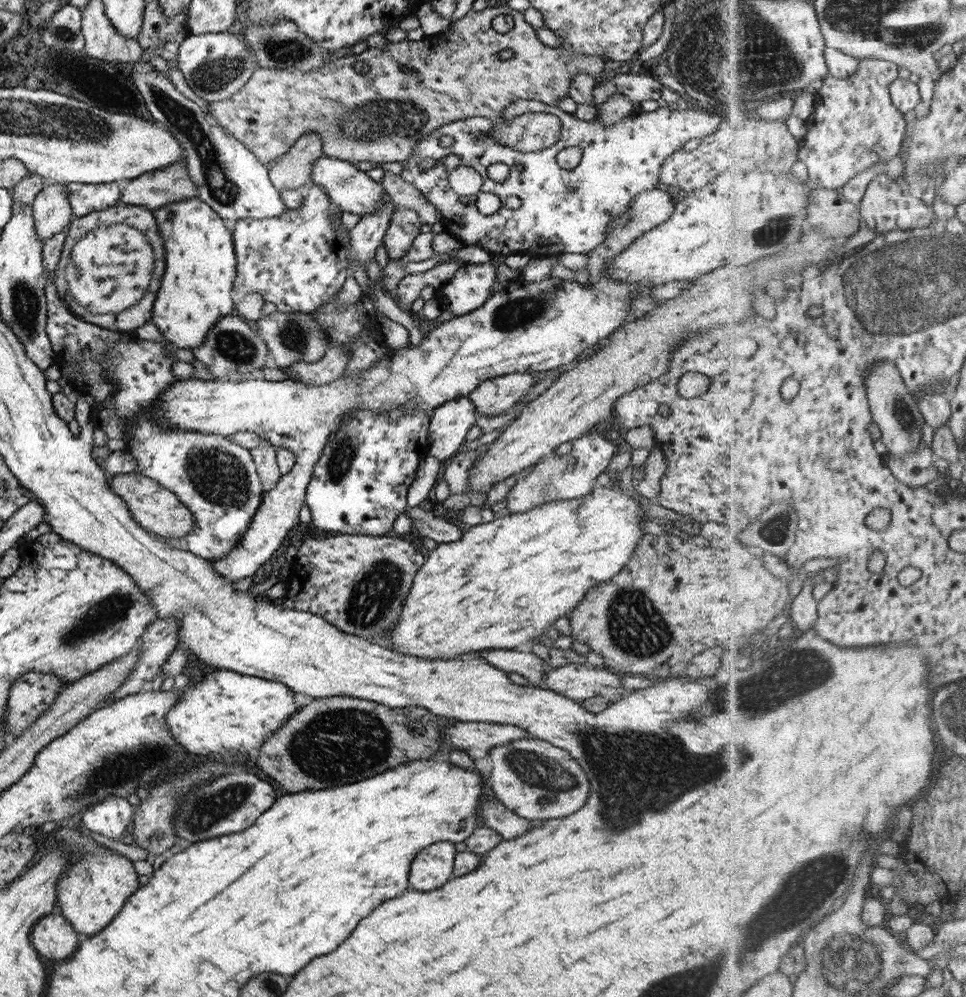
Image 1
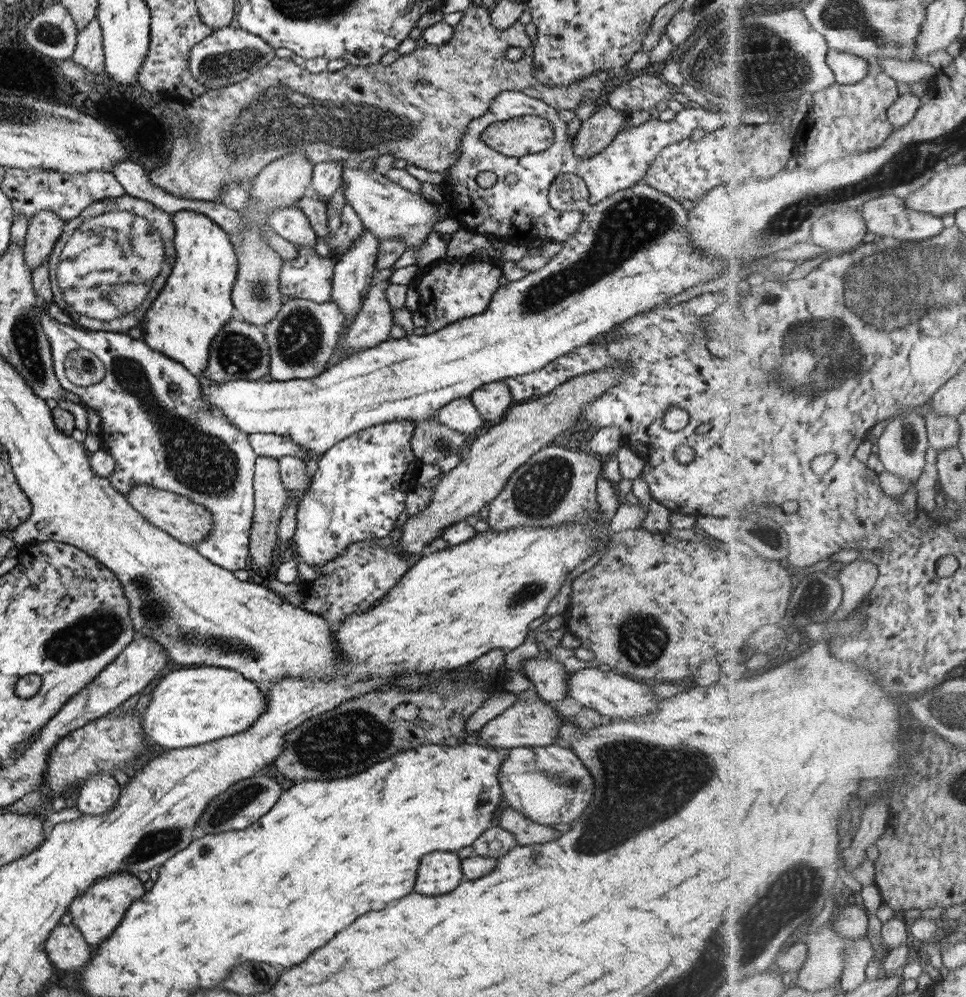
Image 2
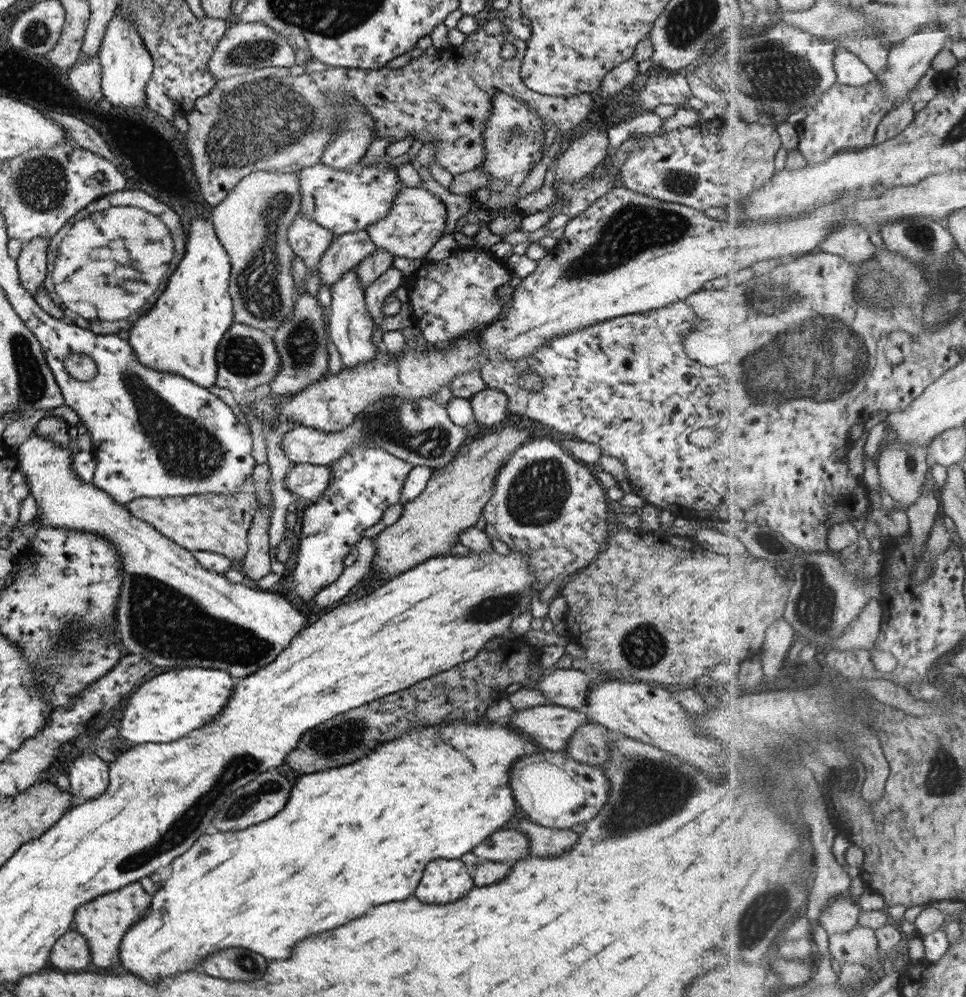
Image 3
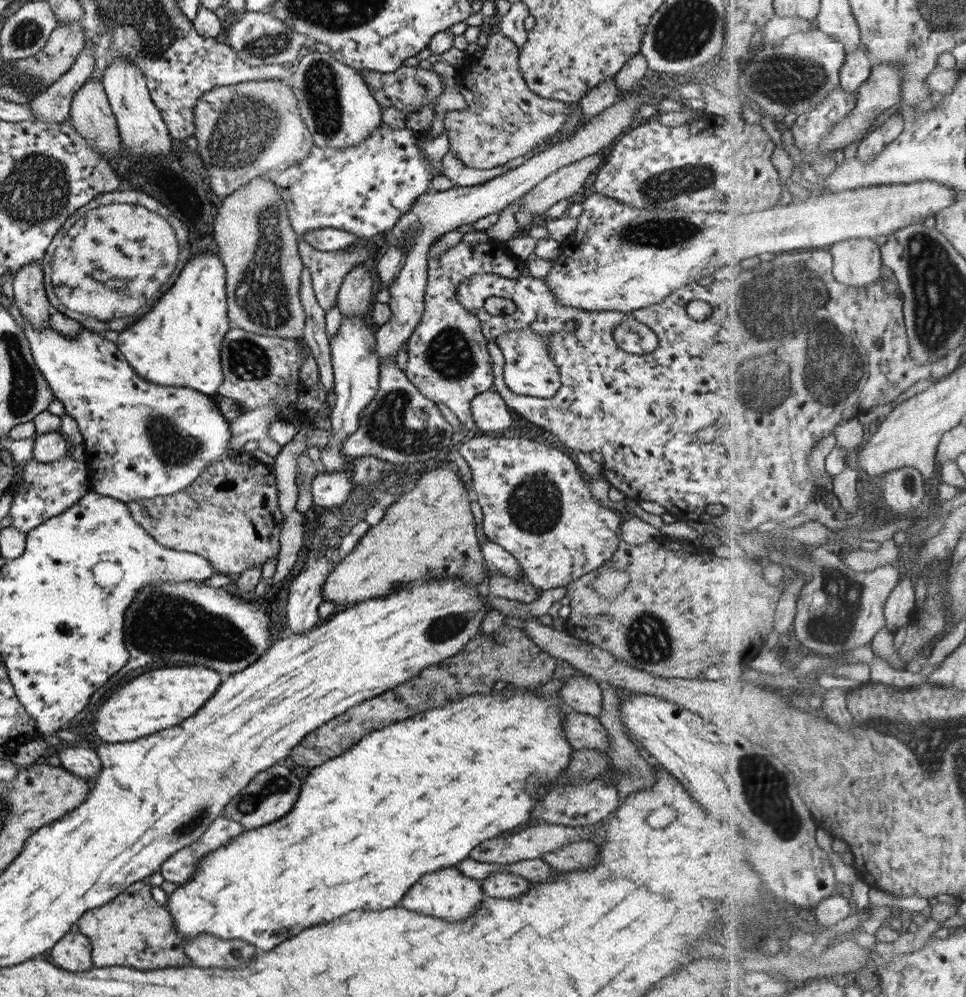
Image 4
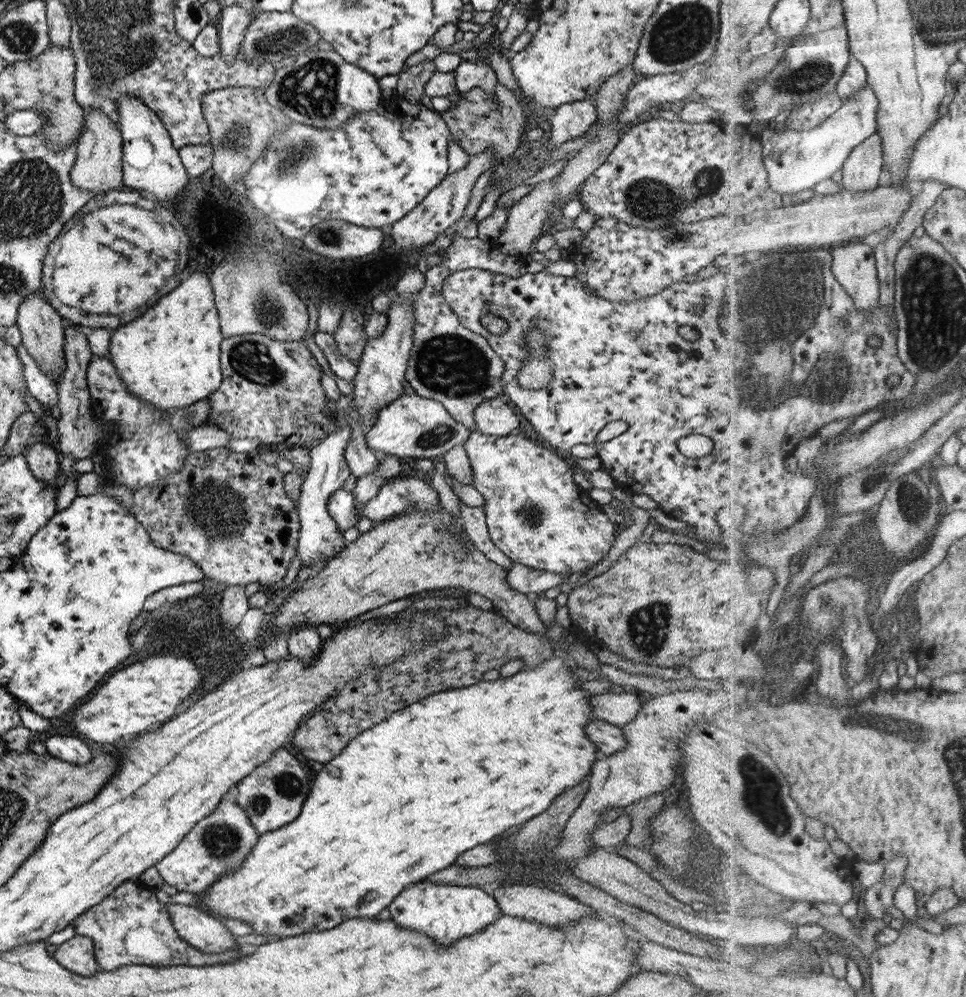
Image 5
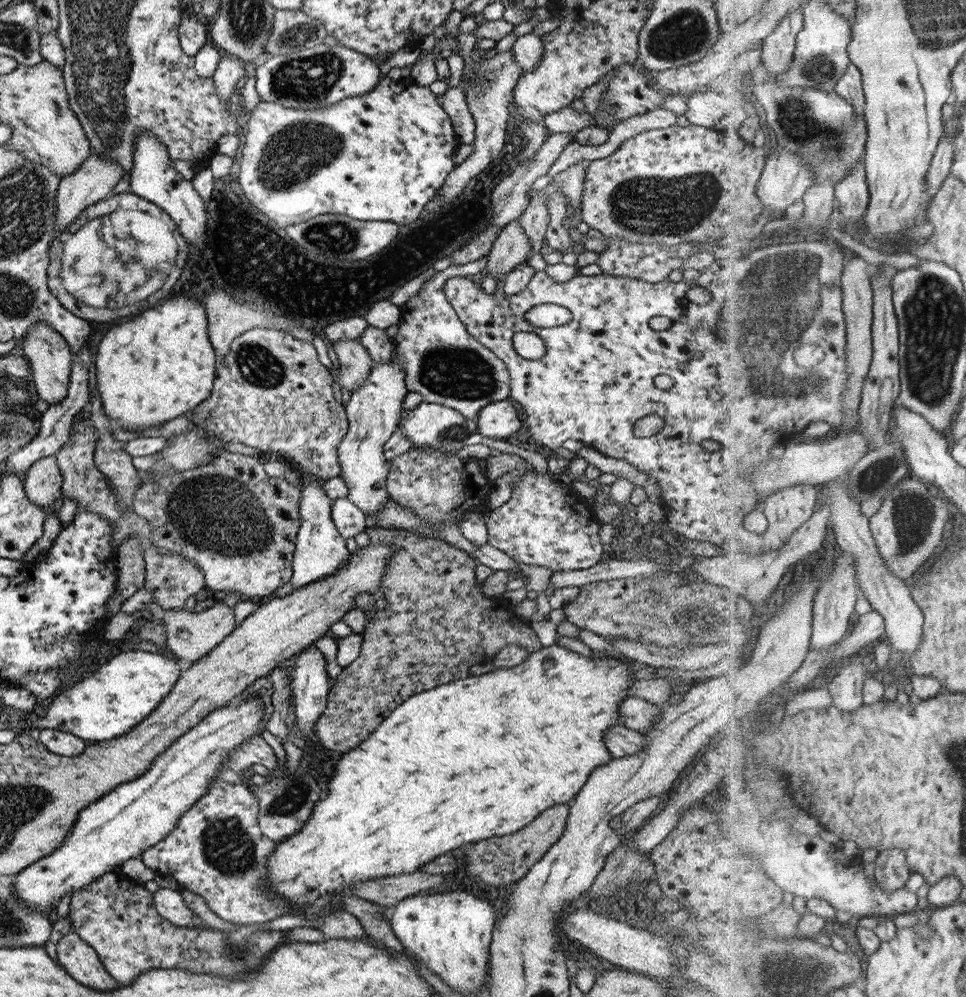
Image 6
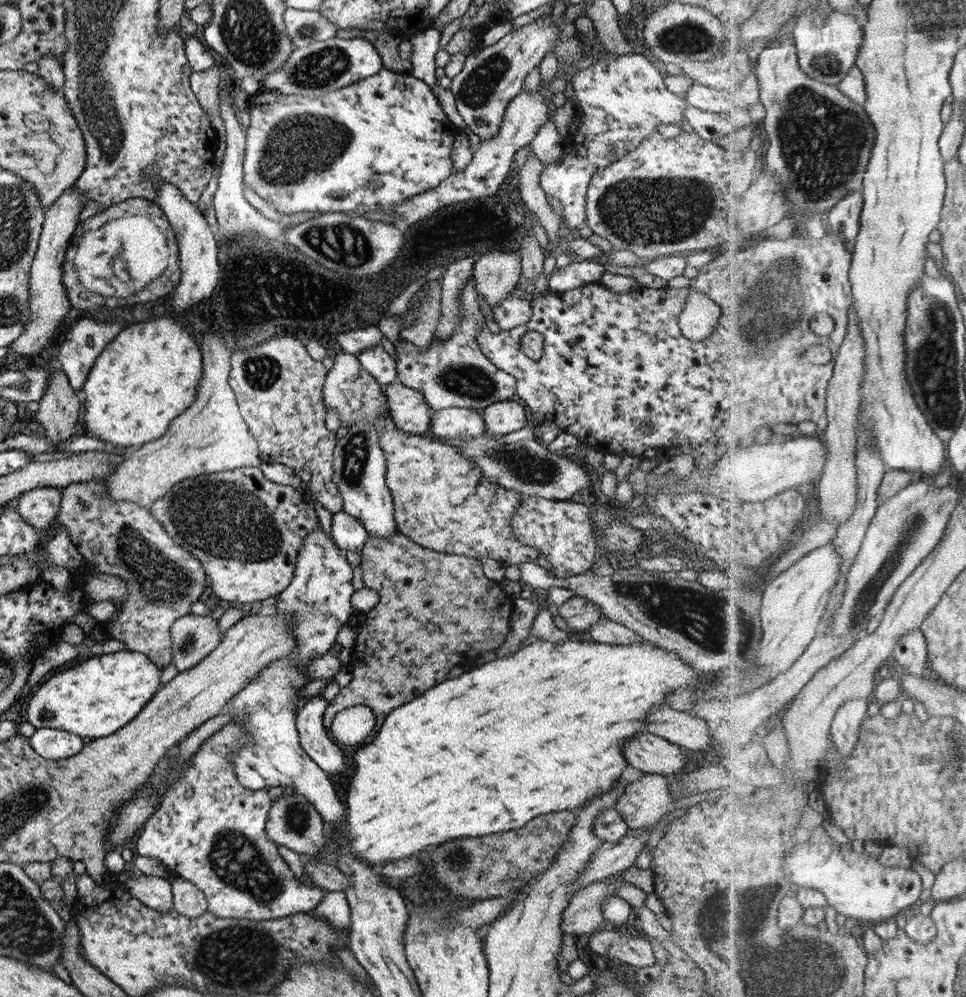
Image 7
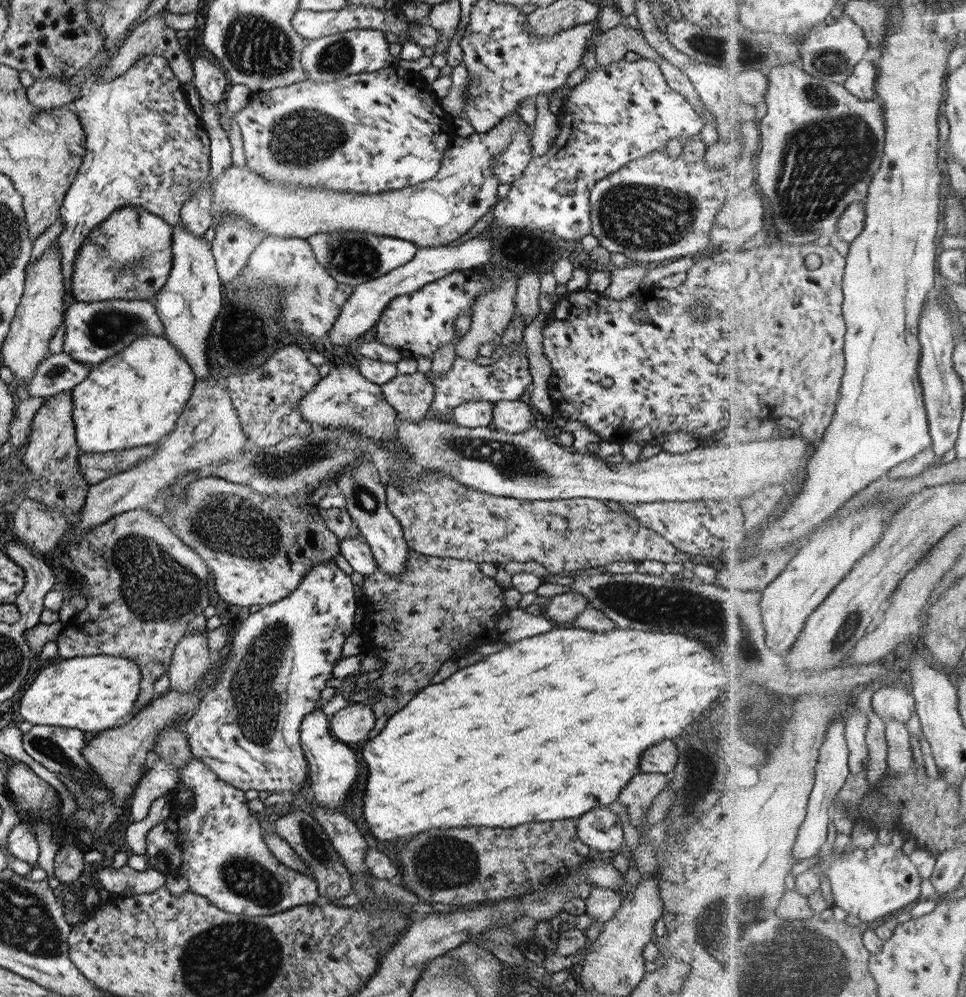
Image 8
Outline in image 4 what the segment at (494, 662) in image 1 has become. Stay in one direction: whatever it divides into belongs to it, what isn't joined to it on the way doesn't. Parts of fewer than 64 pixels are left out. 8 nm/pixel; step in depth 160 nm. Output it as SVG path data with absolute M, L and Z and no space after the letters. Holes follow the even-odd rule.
M569 676L556 691L557 696L570 706L573 712L598 716L602 692L598 683L587 682L586 676Z

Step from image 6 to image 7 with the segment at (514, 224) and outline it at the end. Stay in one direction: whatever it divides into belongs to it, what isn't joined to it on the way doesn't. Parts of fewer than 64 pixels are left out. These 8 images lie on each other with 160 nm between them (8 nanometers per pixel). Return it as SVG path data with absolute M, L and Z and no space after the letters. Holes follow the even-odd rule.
M487 251L475 259L472 279L481 305L490 307L514 293L520 279L520 253Z

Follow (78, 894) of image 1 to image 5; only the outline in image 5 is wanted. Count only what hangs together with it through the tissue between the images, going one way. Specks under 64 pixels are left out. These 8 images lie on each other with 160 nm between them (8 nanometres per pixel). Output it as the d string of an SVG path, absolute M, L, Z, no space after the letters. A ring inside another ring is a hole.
M131 881L122 882L119 886L116 886L99 904L90 906L77 918L74 918L70 927L73 934L91 938L94 959L103 970L113 970L113 968L119 968L120 966L139 964L154 967L225 965L237 957L241 958L237 951L239 945L236 945L236 948L217 954L207 954L193 946L189 946L178 937L170 919L170 914L167 912L165 904L157 901L154 889L143 887L141 884Z

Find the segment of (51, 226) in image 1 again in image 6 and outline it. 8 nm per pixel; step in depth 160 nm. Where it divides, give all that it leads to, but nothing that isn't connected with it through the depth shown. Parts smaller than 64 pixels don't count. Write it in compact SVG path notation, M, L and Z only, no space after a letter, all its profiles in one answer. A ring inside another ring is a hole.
M35 324L25 331L17 352L26 358L37 397L55 406L66 395L70 375L70 348L64 338L51 326Z

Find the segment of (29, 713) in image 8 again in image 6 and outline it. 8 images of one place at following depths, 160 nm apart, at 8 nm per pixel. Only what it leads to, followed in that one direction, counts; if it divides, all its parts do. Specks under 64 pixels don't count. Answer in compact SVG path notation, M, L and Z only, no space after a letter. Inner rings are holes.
M116 651L109 660L86 675L63 687L47 700L45 715L35 726L75 735L90 743L106 741L131 730L167 696L179 678L179 667L160 652Z

